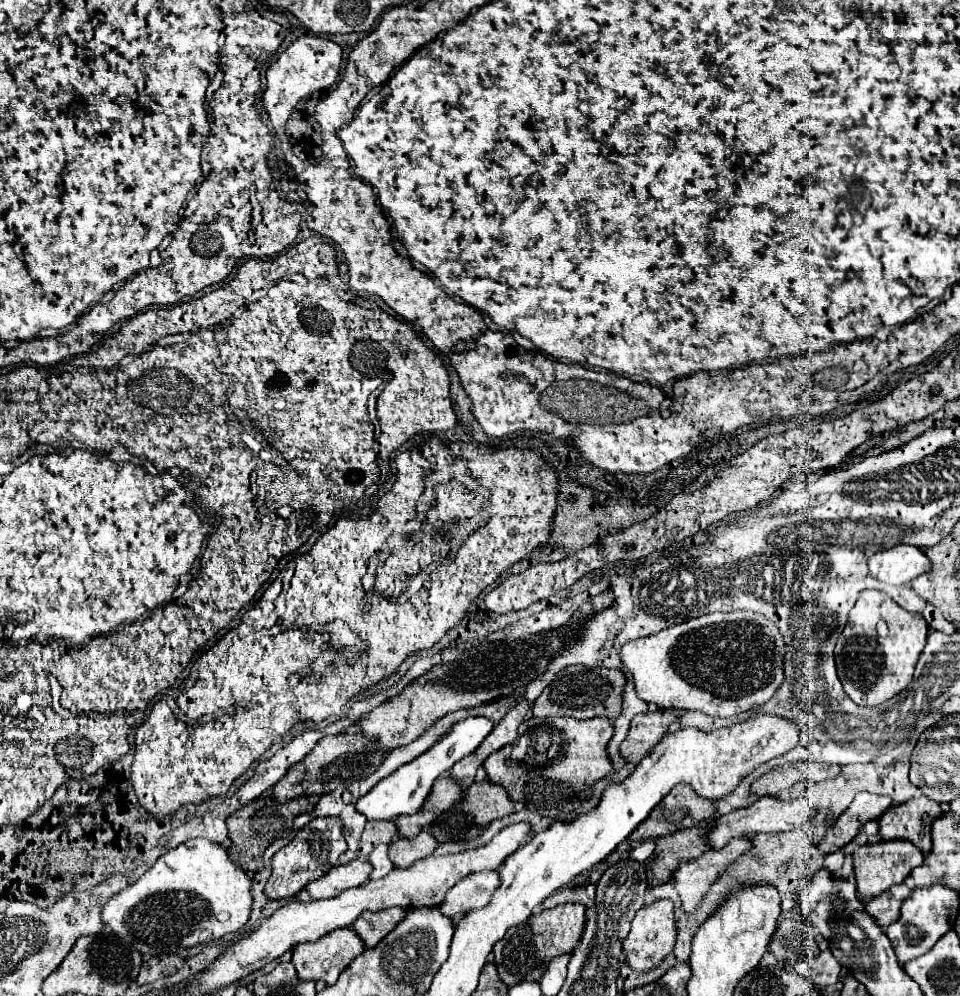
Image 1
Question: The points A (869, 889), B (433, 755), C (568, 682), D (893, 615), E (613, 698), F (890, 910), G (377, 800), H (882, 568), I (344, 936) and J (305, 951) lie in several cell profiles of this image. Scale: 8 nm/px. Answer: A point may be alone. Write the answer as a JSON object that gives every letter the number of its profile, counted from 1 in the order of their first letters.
{"A":1,"B":2,"C":3,"D":4,"E":3,"F":5,"G":2,"H":6,"I":7,"J":7}

